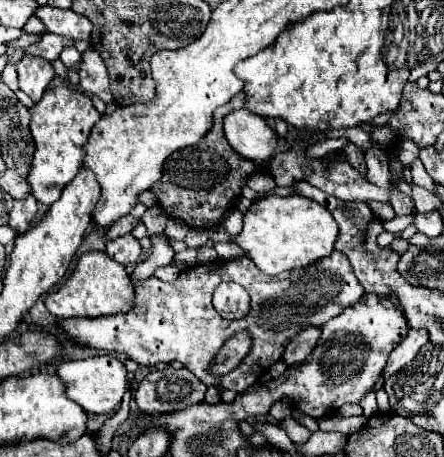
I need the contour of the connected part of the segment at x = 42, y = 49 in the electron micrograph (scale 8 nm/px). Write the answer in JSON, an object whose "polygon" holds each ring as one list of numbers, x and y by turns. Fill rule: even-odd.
{"polygon":[[44,33,42,39,40,39,38,43,34,43,34,45,28,45,28,47,24,49,24,53,26,53,26,55,44,57,46,61,54,61,54,59,58,59,62,47,66,47,66,45,72,45,72,41,70,41,70,39,64,39,64,37,60,37,60,35]]}

